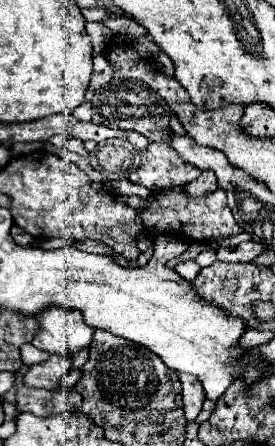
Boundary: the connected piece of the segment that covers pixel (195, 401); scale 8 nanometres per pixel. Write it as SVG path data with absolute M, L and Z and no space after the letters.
M179 374L179 380L181 380L183 390L183 410L185 410L185 418L187 420L195 420L197 414L201 412L203 400L205 400L203 386L191 374Z

